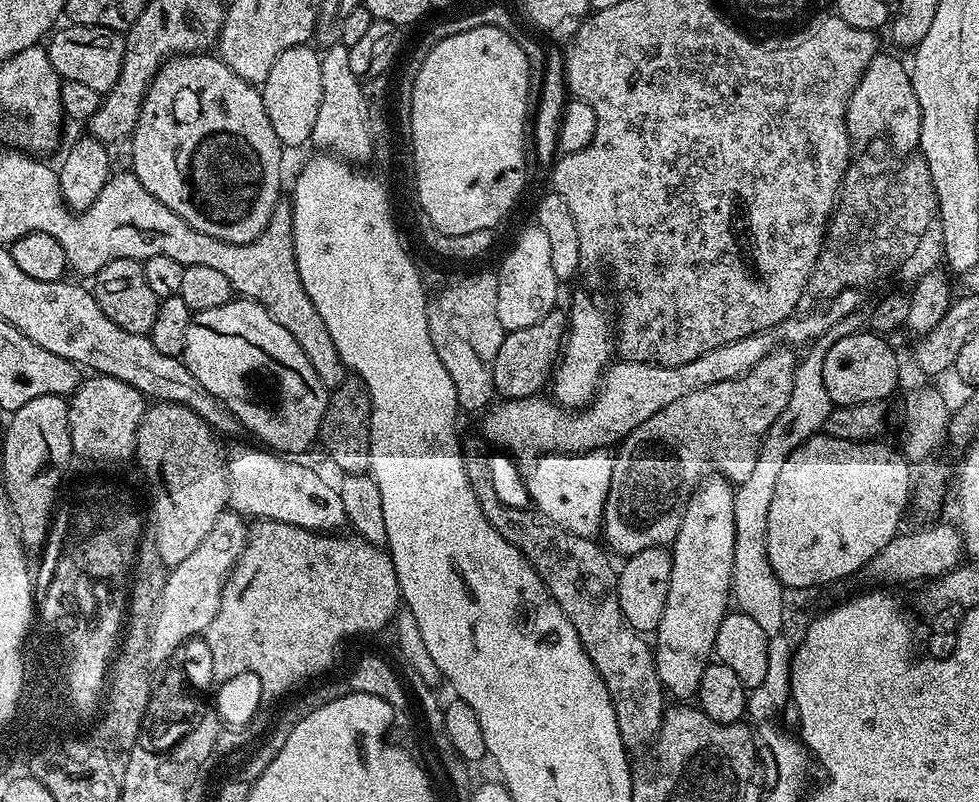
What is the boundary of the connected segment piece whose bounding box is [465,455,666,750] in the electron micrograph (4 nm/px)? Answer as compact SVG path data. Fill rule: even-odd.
M469 455L465 468L478 506L482 514L486 514L486 522L531 562L554 602L558 602L562 614L566 614L570 626L574 626L590 662L594 662L610 694L624 747L635 750L651 745L664 721L664 683L658 678L653 645L649 641L647 644L644 641L647 639L635 632L622 614L616 585L618 572L608 561L609 553L595 539L559 528L535 510L506 506L494 492L488 459Z

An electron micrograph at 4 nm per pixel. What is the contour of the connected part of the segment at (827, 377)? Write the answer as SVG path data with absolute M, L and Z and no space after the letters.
M861 330L842 338L831 347L823 363L822 379L833 405L861 404L875 400L887 401L888 395L900 380L900 364L896 352L883 335L871 330Z

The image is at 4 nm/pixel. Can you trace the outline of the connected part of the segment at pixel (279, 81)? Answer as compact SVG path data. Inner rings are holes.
M299 44L290 50L282 50L270 66L262 85L262 95L270 126L278 134L285 149L300 148L311 141L314 121L318 118L318 106L322 106L322 62L321 53L308 44Z

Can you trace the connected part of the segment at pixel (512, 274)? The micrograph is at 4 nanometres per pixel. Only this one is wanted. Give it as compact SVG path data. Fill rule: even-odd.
M531 226L516 240L516 245L504 256L504 261L498 267L498 322L502 322L505 332L522 330L522 326L534 326L546 314L550 314L557 307L556 291L562 288L561 281L554 274L554 266L550 259L550 241L546 238L546 230L538 226Z

